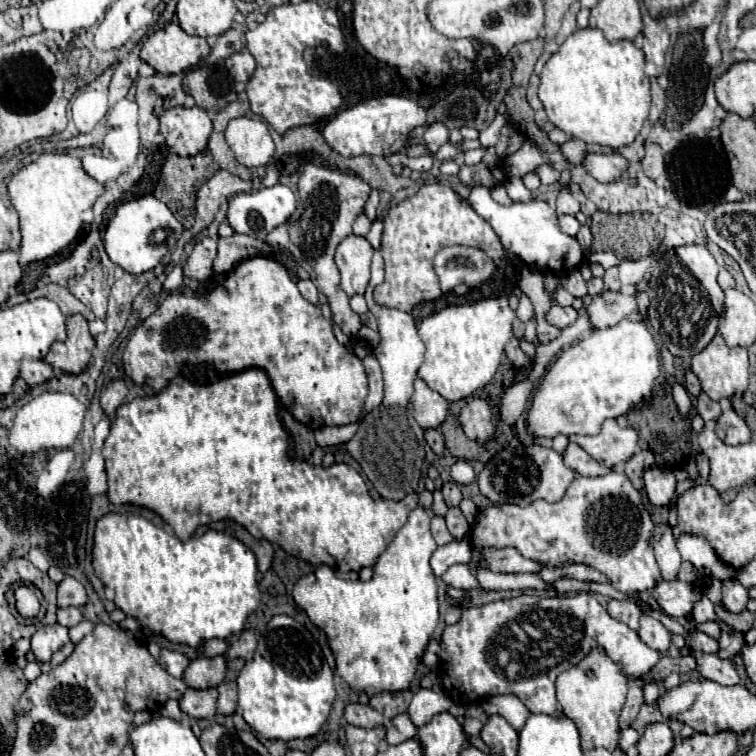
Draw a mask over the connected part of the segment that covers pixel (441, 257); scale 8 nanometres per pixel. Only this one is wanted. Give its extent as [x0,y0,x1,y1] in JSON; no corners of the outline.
[434,246,496,294]

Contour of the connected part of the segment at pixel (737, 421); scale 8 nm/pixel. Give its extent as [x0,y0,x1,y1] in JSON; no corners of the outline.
[716,410,752,444]

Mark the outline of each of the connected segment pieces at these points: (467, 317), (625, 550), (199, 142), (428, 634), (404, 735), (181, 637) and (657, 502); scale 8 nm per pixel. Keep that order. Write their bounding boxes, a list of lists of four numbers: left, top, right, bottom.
[[418,296,514,402],[470,470,662,594],[160,106,212,156],[292,508,438,698],[386,714,418,744],[92,514,262,648],[644,466,676,506]]

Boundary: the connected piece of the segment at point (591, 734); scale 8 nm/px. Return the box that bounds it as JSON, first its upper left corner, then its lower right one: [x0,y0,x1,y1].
[556,648,628,752]

